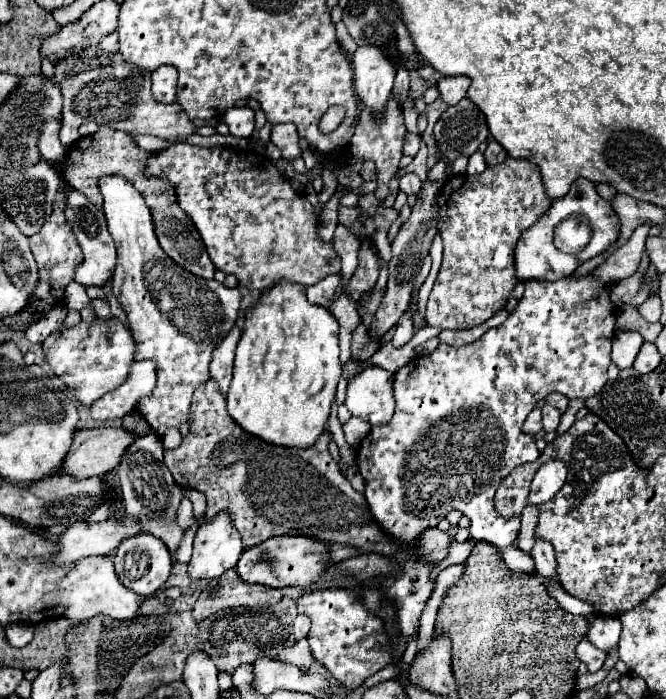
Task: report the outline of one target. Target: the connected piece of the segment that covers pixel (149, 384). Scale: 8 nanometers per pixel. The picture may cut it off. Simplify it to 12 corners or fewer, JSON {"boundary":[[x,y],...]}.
{"boundary":[[134,362],[122,386],[90,406],[94,420],[124,418],[156,386],[156,366]]}

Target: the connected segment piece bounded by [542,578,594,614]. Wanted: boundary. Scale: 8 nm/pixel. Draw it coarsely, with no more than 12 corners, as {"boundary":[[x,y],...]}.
{"boundary":[[542,582],[570,614],[594,614],[594,604],[570,596],[560,586]]}

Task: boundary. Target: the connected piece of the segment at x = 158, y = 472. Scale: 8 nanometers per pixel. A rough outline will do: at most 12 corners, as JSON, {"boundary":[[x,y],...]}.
{"boundary":[[138,438],[118,476],[126,512],[174,556],[182,488],[162,460],[162,438]]}

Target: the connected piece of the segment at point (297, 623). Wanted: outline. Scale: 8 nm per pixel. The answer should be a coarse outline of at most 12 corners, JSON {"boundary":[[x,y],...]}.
{"boundary":[[298,614],[294,620],[296,638],[308,636],[310,618]]}

